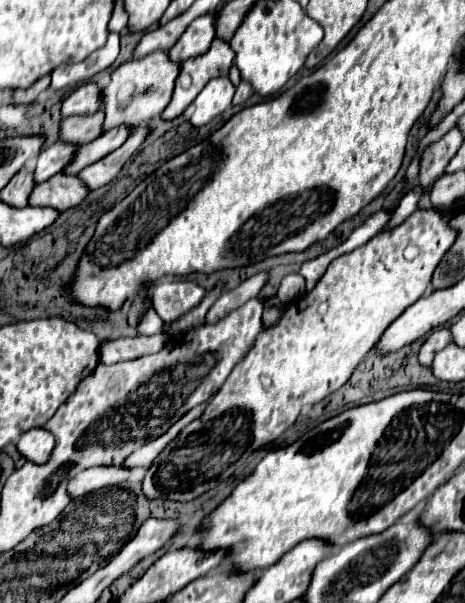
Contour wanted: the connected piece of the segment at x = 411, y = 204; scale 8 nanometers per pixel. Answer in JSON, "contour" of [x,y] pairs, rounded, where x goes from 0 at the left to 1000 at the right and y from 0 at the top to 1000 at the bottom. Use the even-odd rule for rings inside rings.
{"contour":[[[903,308],[884,313],[860,333],[852,348],[843,353],[839,370],[826,378],[826,383],[845,380],[875,363],[892,348],[899,347],[899,335],[910,323],[912,315]]]}

